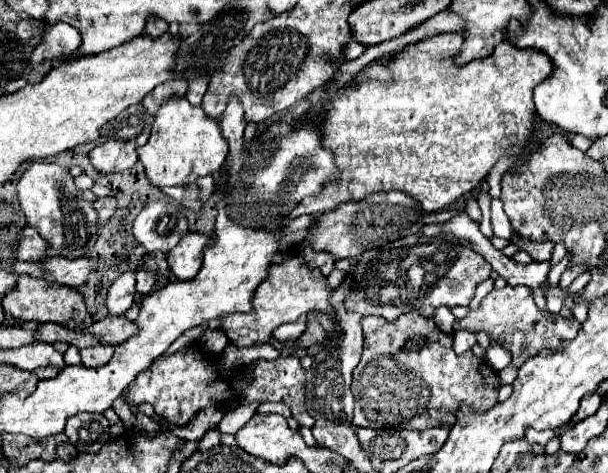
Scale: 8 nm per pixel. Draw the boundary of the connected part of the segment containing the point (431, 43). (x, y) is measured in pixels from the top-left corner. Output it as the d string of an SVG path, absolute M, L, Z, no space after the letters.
M441 33L415 45L407 45L403 51L391 55L391 83L363 81L337 93L325 103L319 121L321 141L335 153L335 163L341 173L337 175L337 181L327 181L319 195L305 197L289 215L285 215L287 219L325 213L341 203L361 201L367 195L393 189L405 191L405 195L419 201L423 211L441 211L453 205L461 195L473 191L501 155L521 155L525 151L529 137L535 133L533 87L553 73L551 59L537 49L517 49L509 45L509 41L503 41L487 59L455 67L453 53L461 41L461 33Z

